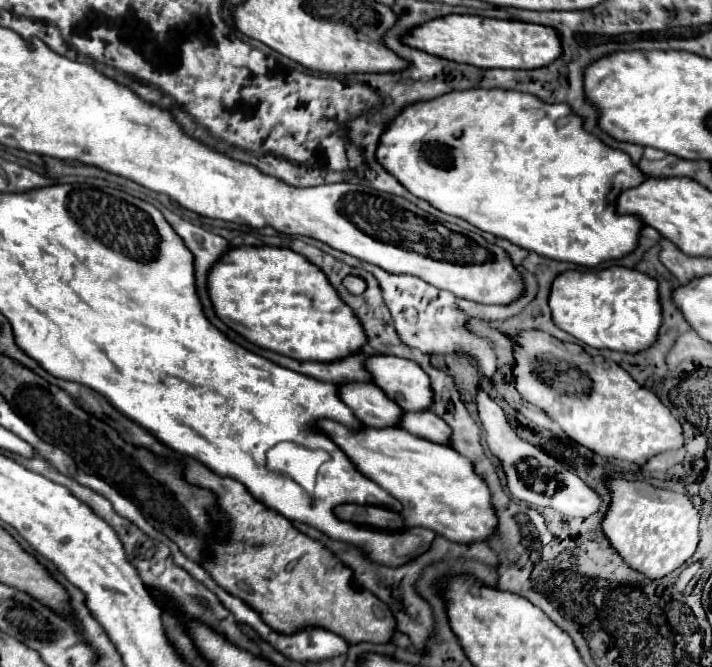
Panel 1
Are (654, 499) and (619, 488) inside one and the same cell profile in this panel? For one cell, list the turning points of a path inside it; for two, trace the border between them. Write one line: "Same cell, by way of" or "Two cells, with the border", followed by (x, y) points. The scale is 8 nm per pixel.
Same cell, by way of (638, 492)

